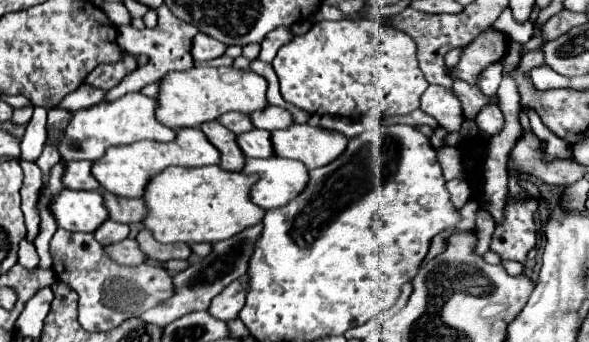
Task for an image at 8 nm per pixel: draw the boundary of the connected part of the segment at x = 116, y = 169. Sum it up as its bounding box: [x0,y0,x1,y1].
[93,127,221,199]

